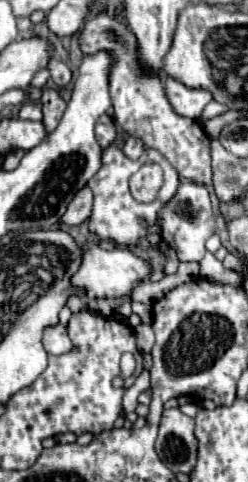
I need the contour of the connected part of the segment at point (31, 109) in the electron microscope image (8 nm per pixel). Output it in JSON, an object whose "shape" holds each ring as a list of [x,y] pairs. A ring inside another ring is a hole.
{"shape":[[[24,102],[24,106],[20,109],[16,116],[22,120],[42,120],[42,108],[36,102]]]}

